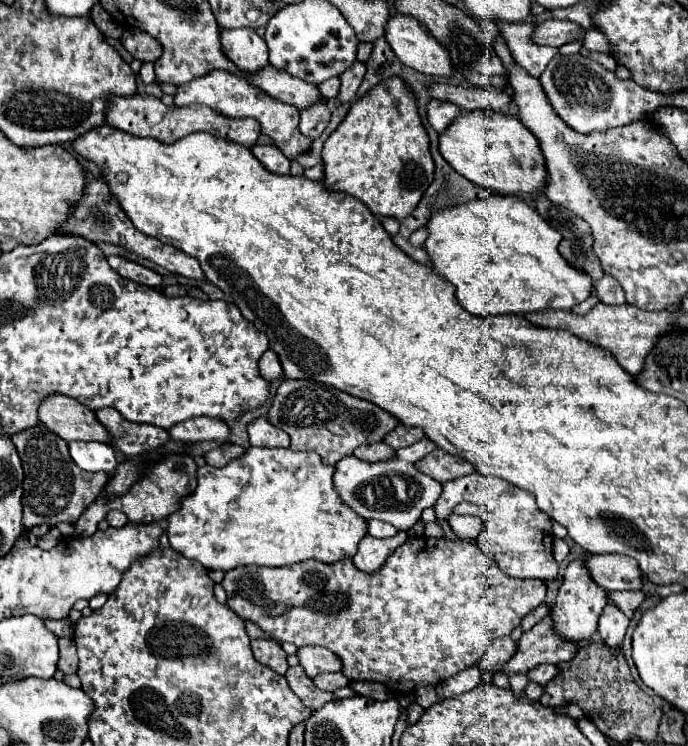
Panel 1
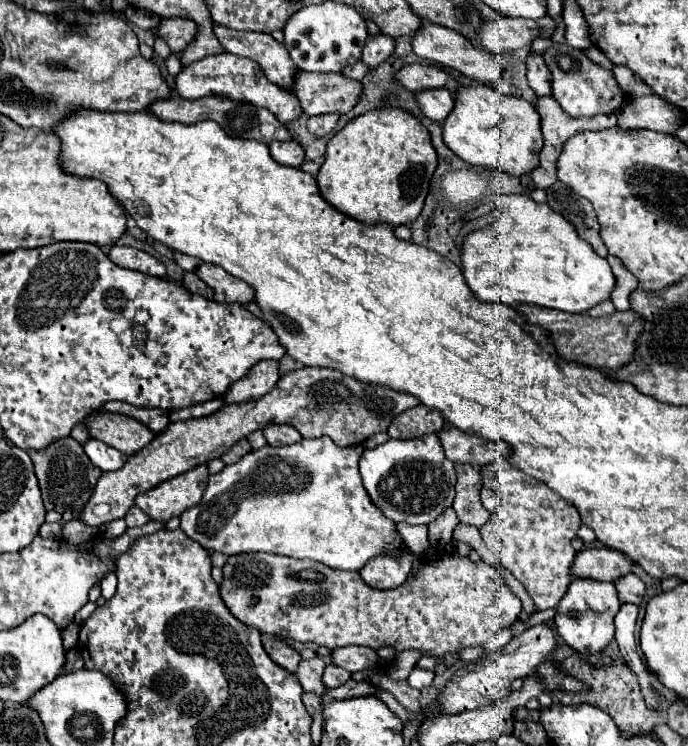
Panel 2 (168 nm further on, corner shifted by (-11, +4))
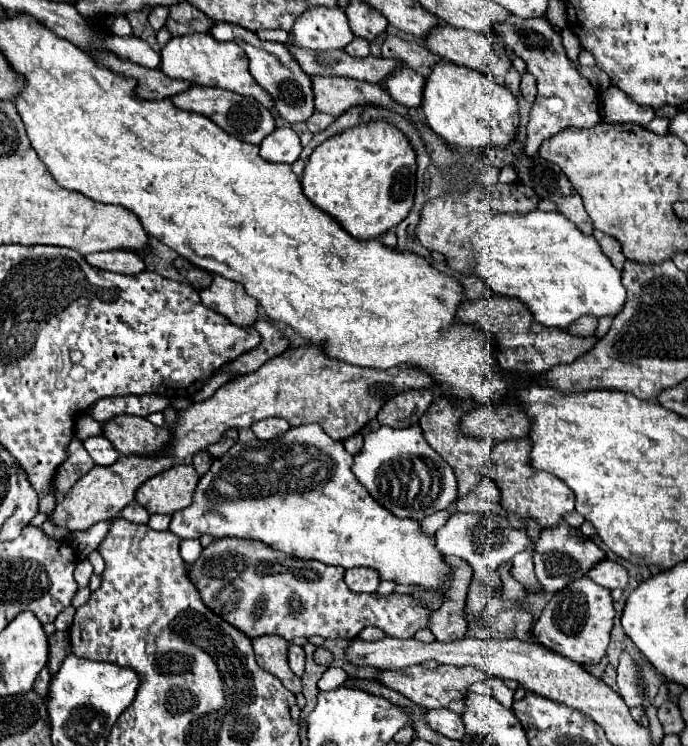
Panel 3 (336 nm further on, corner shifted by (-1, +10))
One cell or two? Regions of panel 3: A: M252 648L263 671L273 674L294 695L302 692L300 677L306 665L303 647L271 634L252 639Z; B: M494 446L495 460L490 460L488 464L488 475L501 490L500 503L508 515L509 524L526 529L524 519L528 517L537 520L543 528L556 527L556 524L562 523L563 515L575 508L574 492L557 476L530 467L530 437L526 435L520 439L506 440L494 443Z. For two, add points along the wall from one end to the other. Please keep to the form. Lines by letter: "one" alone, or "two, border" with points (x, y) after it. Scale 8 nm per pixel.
A: two, border (288, 643), (288, 666), (300, 676)
B: one

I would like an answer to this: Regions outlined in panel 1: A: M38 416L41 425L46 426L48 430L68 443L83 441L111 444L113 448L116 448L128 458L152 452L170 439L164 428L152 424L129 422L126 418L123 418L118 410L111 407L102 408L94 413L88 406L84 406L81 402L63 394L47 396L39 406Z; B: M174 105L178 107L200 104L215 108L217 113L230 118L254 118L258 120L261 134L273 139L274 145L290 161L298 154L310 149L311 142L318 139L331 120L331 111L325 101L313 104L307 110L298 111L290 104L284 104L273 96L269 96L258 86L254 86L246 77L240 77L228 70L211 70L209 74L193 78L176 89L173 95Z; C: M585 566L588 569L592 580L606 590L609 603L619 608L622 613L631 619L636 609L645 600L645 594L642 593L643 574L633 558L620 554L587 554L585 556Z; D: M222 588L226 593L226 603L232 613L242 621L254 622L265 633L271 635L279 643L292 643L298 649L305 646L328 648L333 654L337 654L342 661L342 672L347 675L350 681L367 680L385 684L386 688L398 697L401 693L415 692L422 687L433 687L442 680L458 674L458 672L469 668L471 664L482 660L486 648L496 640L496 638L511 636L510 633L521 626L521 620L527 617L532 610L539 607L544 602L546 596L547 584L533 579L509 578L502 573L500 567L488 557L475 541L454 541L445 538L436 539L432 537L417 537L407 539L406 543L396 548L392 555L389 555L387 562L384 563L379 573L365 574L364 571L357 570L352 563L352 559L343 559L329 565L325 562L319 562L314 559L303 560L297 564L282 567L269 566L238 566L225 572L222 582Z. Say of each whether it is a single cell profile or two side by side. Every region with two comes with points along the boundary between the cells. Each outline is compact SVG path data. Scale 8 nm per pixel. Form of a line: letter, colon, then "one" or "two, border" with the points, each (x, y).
A: two, border (97, 413), (96, 416), (99, 421), (109, 432), (111, 443)
B: two, border (300, 111), (298, 128), (312, 140)
C: two, border (640, 590), (624, 589), (607, 592)
D: one

